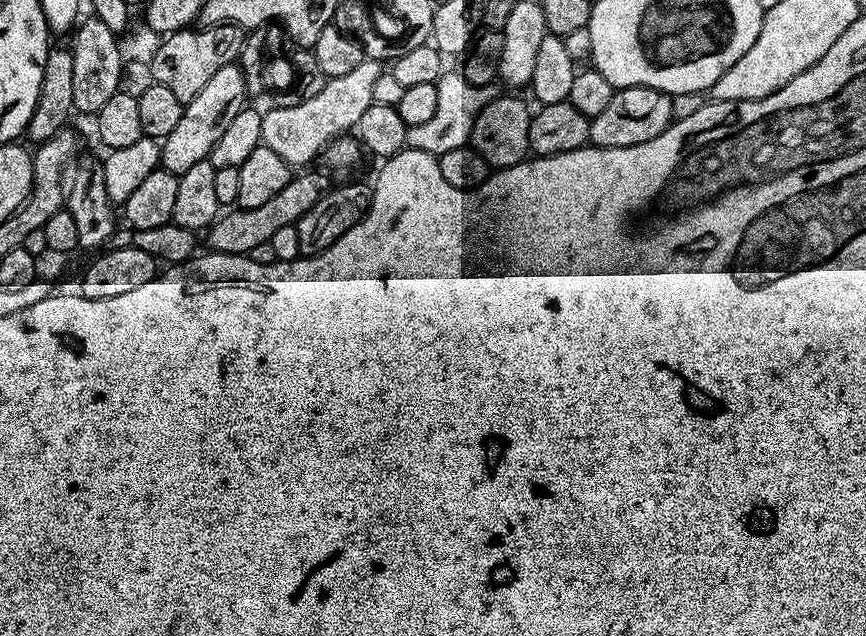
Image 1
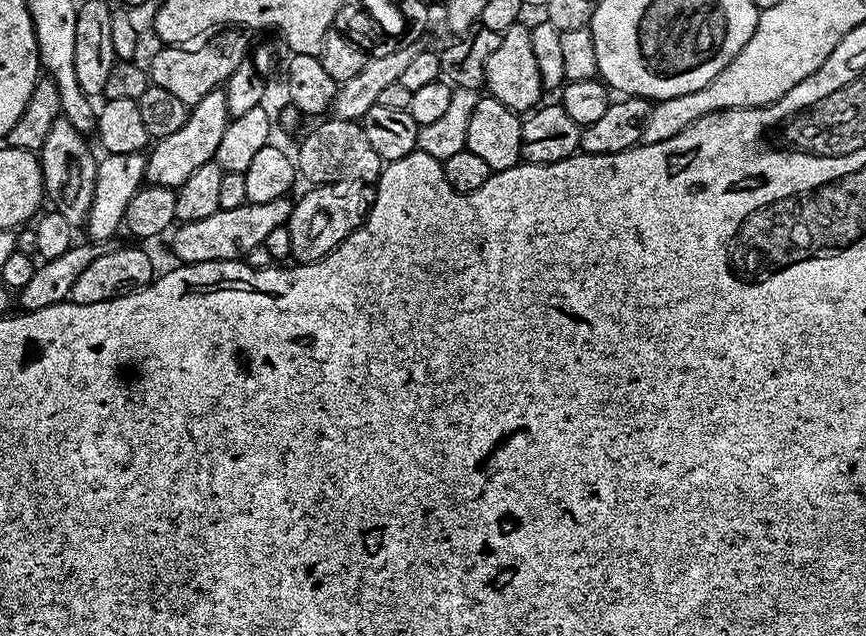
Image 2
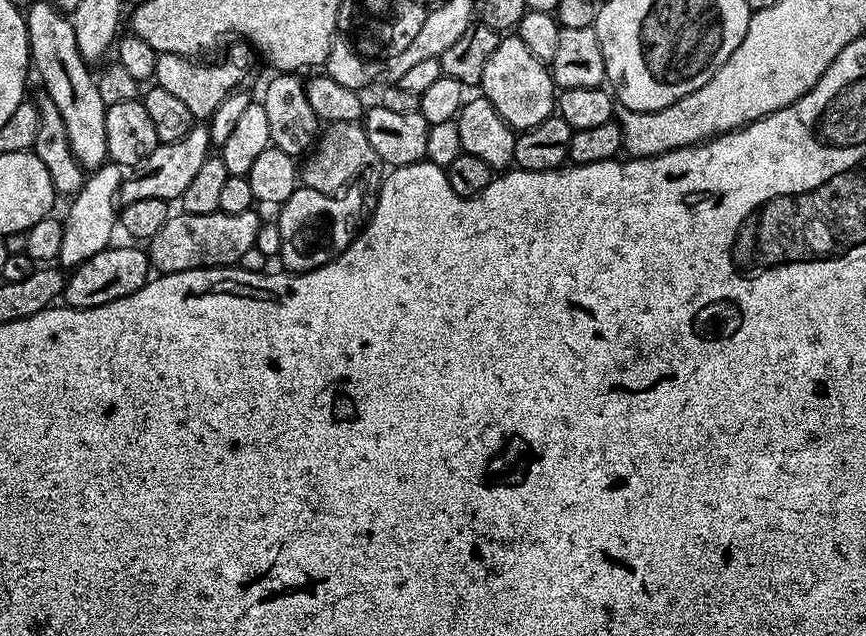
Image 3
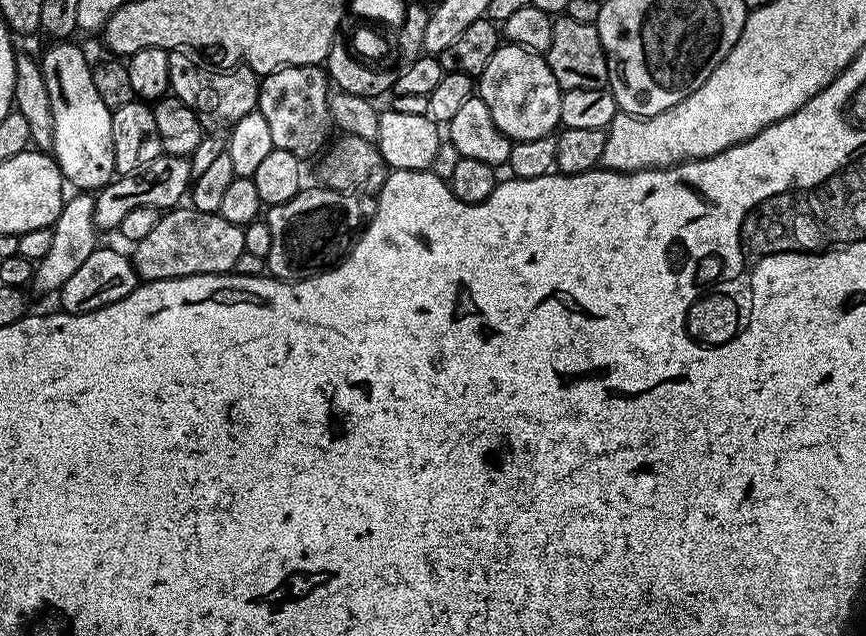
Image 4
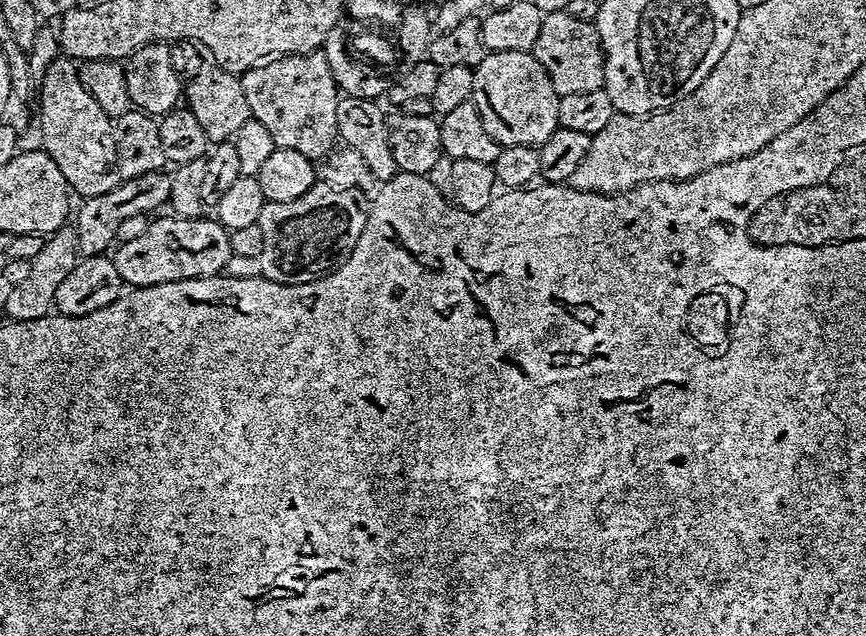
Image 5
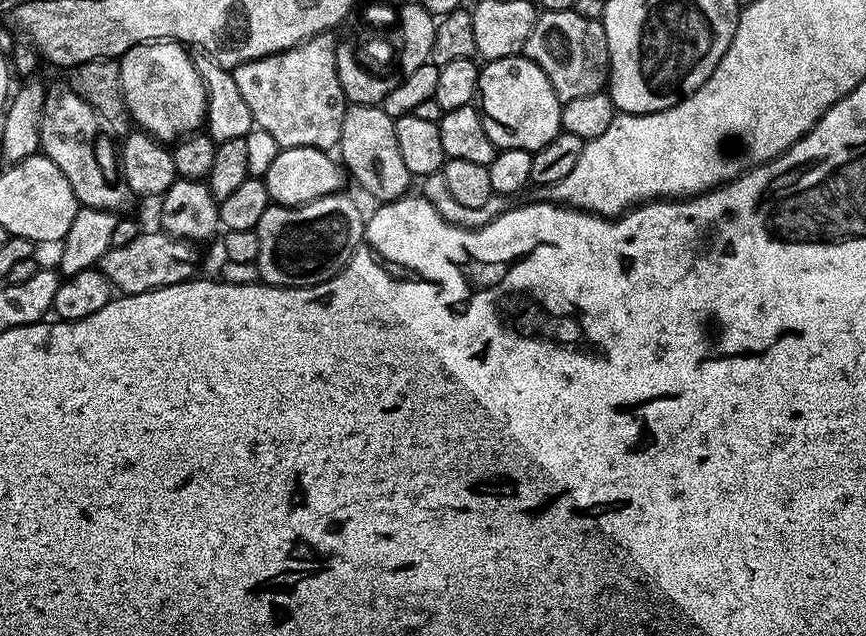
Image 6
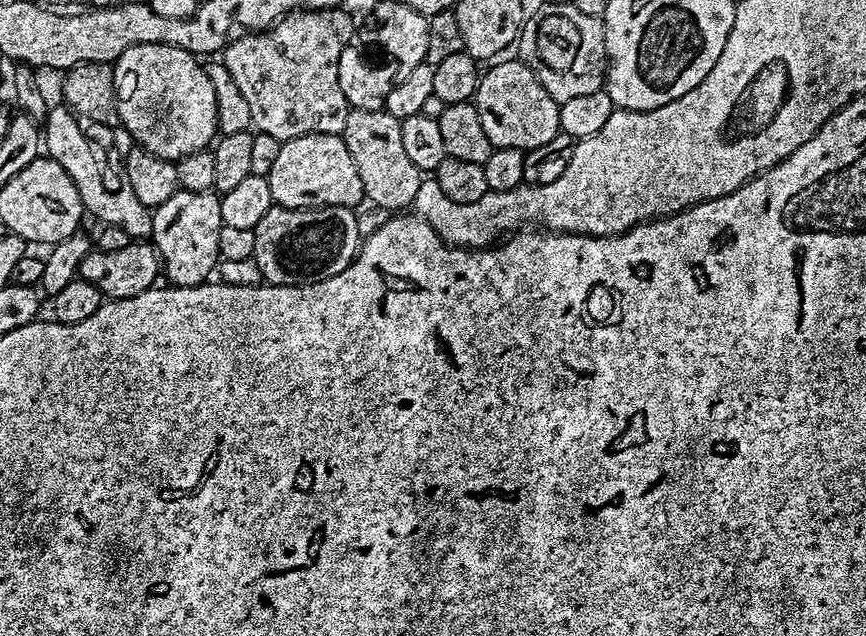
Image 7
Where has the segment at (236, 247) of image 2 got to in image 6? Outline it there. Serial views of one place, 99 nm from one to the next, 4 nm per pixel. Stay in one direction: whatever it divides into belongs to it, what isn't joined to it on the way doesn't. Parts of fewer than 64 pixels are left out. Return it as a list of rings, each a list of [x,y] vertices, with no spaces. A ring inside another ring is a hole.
[[[144,230],[138,238],[134,238],[134,242],[126,242],[126,246],[109,248],[100,259],[98,267],[117,293],[142,296],[146,291],[193,279],[197,275],[196,267],[200,264],[200,252],[196,248],[199,247],[193,241],[177,239],[163,230]]]

